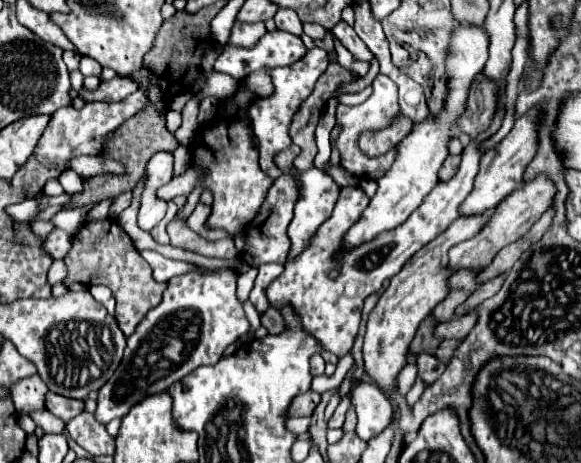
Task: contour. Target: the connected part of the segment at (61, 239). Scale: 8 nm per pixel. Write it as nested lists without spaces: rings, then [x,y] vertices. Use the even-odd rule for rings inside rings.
[[[54,229],[44,243],[44,249],[54,257],[54,259],[64,259],[68,255],[72,247],[72,235],[62,231],[62,229]]]

